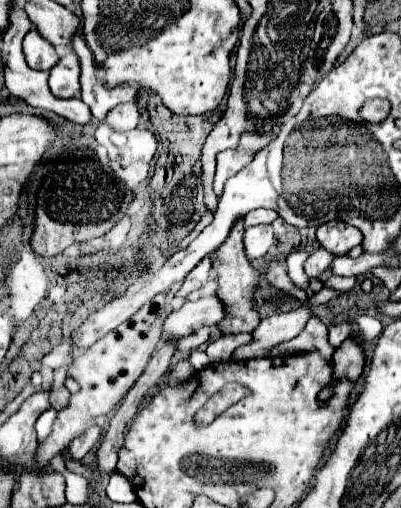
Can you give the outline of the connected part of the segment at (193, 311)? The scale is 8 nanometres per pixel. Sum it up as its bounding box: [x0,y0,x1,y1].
[162,295,226,341]

